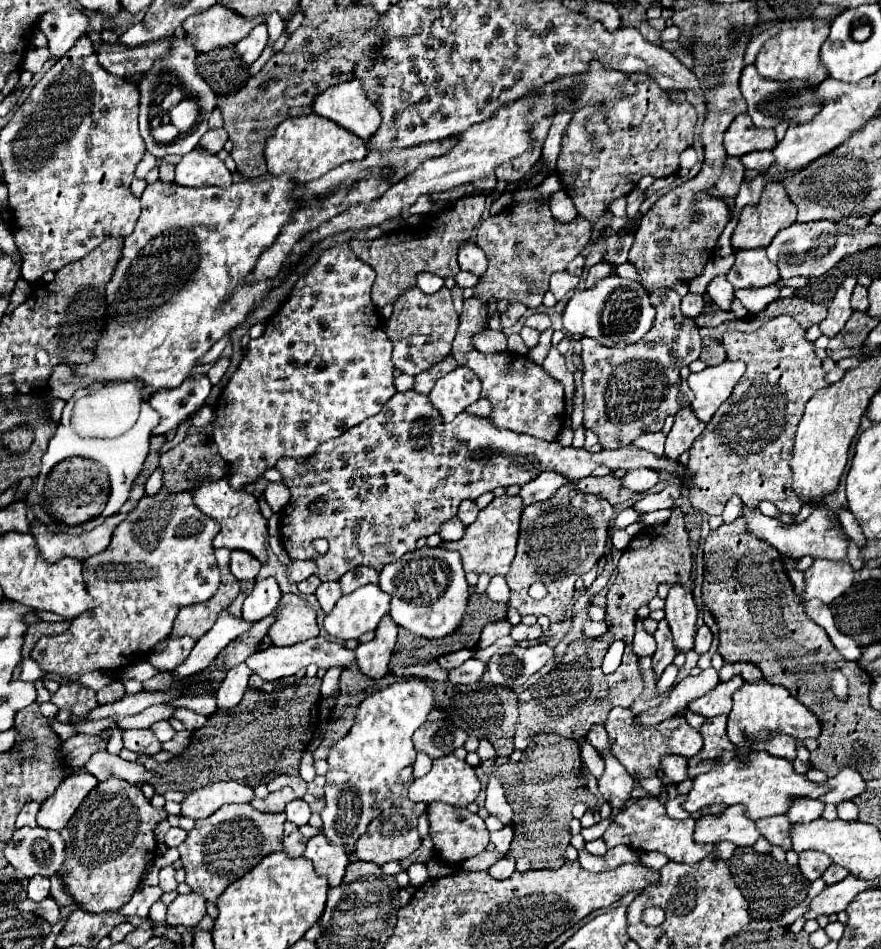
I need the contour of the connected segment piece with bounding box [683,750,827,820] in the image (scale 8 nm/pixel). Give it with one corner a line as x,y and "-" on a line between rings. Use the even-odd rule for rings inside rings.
751,750
749,754
735,756
729,762
721,762
715,758
709,772
693,778
693,788
687,794
683,808
687,812
697,812
703,806
709,806
715,802
723,802
727,806
743,804
747,810
747,818
757,820
757,818
765,818
765,816
785,814
789,800
795,796
819,798
825,792
827,790
821,784
815,784
815,782
807,780
803,774
793,772
793,766
789,760
771,756
769,752

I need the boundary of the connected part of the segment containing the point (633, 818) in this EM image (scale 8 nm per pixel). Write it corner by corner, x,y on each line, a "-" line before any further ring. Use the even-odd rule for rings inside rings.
641,798
615,814
611,826
603,834
603,840
609,848
613,848
617,844
625,844
625,846
631,846
633,850
643,850
643,852
655,850
655,852
669,856
669,860
673,860
673,862
693,866
693,864
699,864
701,860
705,860
713,850
711,844
695,844
693,830
695,830
695,820
691,820
691,818
689,820
671,820
665,812
665,806
657,798

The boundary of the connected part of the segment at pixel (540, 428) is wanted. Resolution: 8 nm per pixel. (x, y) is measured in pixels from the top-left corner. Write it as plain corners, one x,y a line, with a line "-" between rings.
469,298
463,302
463,312
459,316
459,330
453,340
451,356
457,366
471,368
481,380
481,398
491,402
491,414
487,416
495,428
507,428
521,434
531,434
547,442
555,442
561,426
565,422
565,396
563,384
553,380
541,366
523,356
523,366
515,366
519,354
515,352
495,352
483,354
475,350
473,336
487,328
487,306
479,298

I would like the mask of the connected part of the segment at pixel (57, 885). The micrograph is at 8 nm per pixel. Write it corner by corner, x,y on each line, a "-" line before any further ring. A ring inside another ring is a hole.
55,874
55,876
51,876
51,898
55,898
55,902
59,902
59,904
63,904
63,906
73,906
73,908
81,908
75,900
73,900
73,896
71,896
71,892
67,890
67,886
65,886
65,882
63,882
63,874

